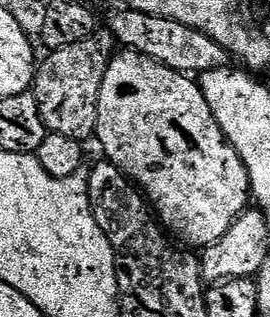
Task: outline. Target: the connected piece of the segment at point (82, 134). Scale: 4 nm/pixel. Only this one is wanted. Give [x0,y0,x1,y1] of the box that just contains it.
[32,30,115,142]

